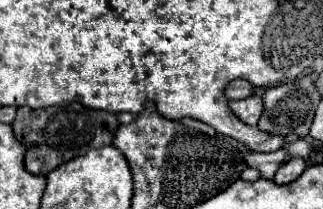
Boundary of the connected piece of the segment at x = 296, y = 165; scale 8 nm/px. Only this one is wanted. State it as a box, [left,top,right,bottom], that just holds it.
[274,157,306,185]

